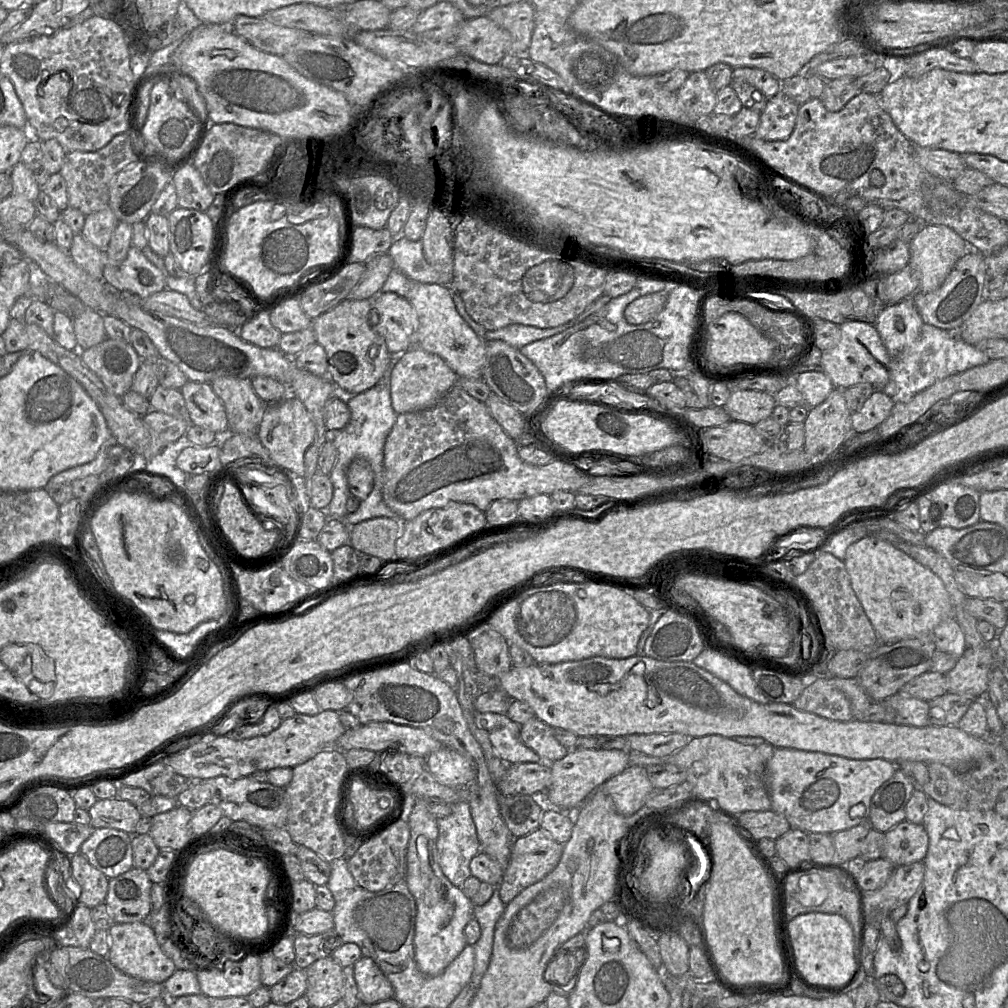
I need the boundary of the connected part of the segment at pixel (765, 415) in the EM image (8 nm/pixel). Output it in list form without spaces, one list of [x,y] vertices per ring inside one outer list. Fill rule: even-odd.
[[[732,390],[723,406],[731,420],[753,426],[771,417],[775,407],[774,395],[755,390]]]

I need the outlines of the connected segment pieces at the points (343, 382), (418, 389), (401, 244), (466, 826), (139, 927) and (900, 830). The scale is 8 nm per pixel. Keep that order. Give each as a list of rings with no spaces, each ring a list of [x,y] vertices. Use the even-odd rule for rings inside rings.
[[[345,299],[330,310],[311,319],[311,327],[316,335],[316,342],[325,350],[327,356],[327,376],[337,389],[346,396],[360,394],[381,381],[385,371],[391,367],[391,354],[386,342],[369,324],[372,300]]]
[[[411,347],[401,354],[401,358],[392,366],[390,376],[392,407],[397,414],[432,408],[458,383],[458,378],[438,355],[419,347]]]
[[[403,230],[401,235],[394,236],[394,241],[388,250],[388,254],[391,256],[394,262],[394,268],[400,270],[404,273],[410,280],[417,281],[427,284],[441,284],[441,277],[437,270],[435,270],[426,260],[423,253],[422,241],[411,241],[403,235]]]
[[[469,803],[450,805],[452,813],[437,819],[438,863],[449,881],[462,890],[464,881],[472,876],[470,862],[480,853],[480,843]]]
[[[148,921],[115,923],[110,929],[108,960],[120,971],[132,977],[163,984],[177,970],[174,962],[161,949]]]
[[[904,820],[885,833],[883,857],[896,867],[923,861],[929,846],[923,823]]]

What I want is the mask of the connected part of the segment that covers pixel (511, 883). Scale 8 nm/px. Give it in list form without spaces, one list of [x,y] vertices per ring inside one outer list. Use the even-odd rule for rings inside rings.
[[[541,827],[525,836],[515,838],[511,847],[509,864],[499,885],[502,902],[507,905],[524,889],[552,872],[561,859],[563,848],[564,844],[554,840]]]

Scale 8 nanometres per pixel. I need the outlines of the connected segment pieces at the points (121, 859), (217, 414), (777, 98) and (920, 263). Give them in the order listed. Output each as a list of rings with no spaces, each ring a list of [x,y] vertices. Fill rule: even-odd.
[[[96,828],[82,843],[79,853],[108,879],[113,879],[134,867],[132,836],[118,829]]]
[[[188,380],[180,389],[188,412],[188,422],[213,431],[218,437],[228,433],[224,406],[210,383]]]
[[[781,90],[770,98],[761,112],[756,138],[766,141],[787,139],[794,129],[799,107]]]
[[[925,225],[910,241],[909,266],[920,280],[918,291],[932,293],[940,288],[957,261],[971,250],[970,244],[946,226]]]

